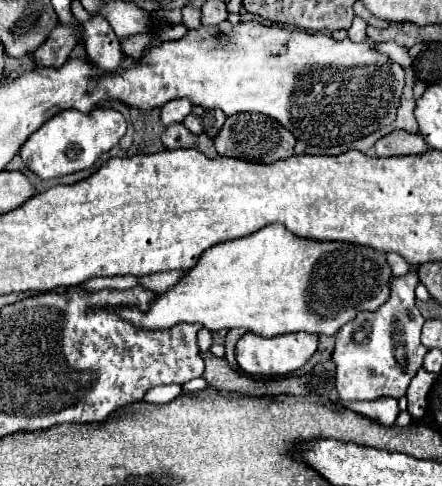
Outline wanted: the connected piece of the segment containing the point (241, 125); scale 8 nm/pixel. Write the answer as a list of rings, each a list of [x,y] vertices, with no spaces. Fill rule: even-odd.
[[[236,114],[226,118],[222,130],[214,138],[216,150],[220,156],[230,156],[246,162],[256,162],[256,164],[272,164],[276,160],[290,158],[294,154],[294,144],[296,138],[280,126],[276,120],[262,116],[262,114]]]

